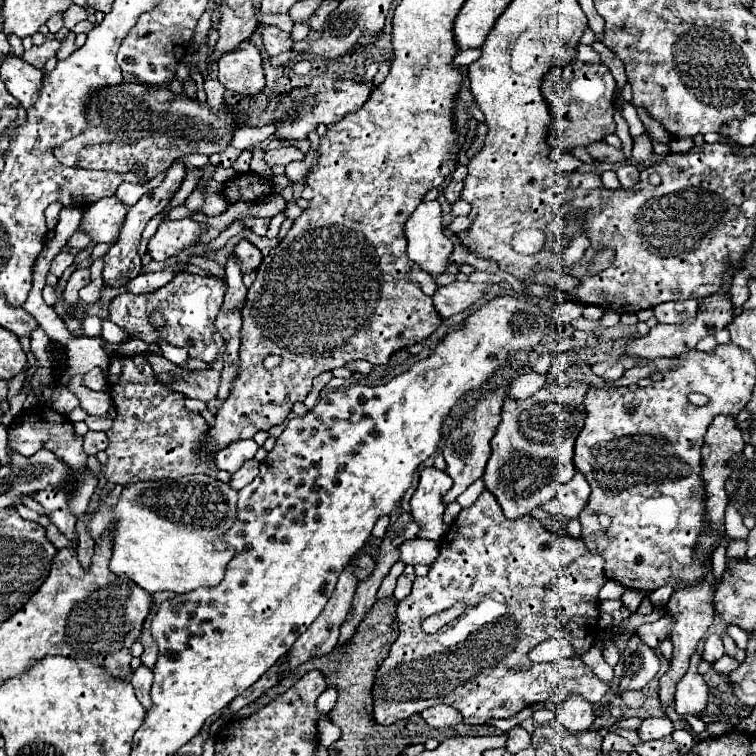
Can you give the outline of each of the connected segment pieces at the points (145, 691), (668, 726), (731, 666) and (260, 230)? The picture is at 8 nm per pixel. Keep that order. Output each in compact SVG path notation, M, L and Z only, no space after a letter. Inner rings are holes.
M140 666L132 678L130 678L134 690L136 690L136 698L140 700L140 704L144 706L144 710L152 708L152 700L150 700L150 686L152 686L152 670L148 670L146 666Z
M660 716L660 718L646 718L636 732L638 732L638 738L642 742L646 742L646 740L660 740L664 736L670 736L672 730L674 730L674 726L672 726L670 718Z
M724 654L720 660L716 660L716 662L712 664L712 668L718 670L718 672L732 672L732 670L736 670L738 666L740 666L738 660L732 658L732 656L728 656L728 654Z
M242 218L242 220L246 224L246 228L254 230L258 236L264 236L266 234L268 222L270 222L270 218Z

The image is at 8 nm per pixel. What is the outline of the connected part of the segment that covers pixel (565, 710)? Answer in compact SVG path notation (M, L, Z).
M570 696L564 700L560 712L558 712L560 722L568 728L568 732L572 734L580 734L590 730L592 722L594 722L594 714L592 714L592 704L580 696Z

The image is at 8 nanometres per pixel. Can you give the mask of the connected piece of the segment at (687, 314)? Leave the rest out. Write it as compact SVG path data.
M680 300L680 302L664 302L654 308L654 316L660 324L680 324L698 312L696 300Z

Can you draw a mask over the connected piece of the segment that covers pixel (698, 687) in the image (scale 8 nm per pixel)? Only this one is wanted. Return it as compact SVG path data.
M692 654L690 670L676 686L674 708L678 716L702 716L702 712L708 706L710 688L704 682L704 678L698 674L698 662L700 662L700 656Z

